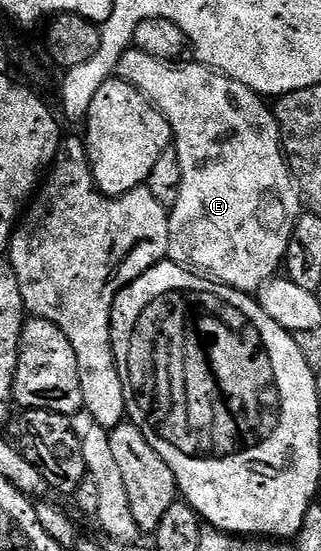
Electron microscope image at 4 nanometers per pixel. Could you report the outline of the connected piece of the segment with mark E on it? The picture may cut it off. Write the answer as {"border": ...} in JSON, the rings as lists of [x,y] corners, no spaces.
{"border":[[[133,46],[116,67],[116,76],[137,88],[168,119],[178,162],[182,162],[182,190],[168,218],[167,259],[203,280],[256,294],[285,263],[294,226],[302,215],[300,190],[280,144],[276,113],[264,105],[265,97],[205,64],[188,63],[163,64]]]}

